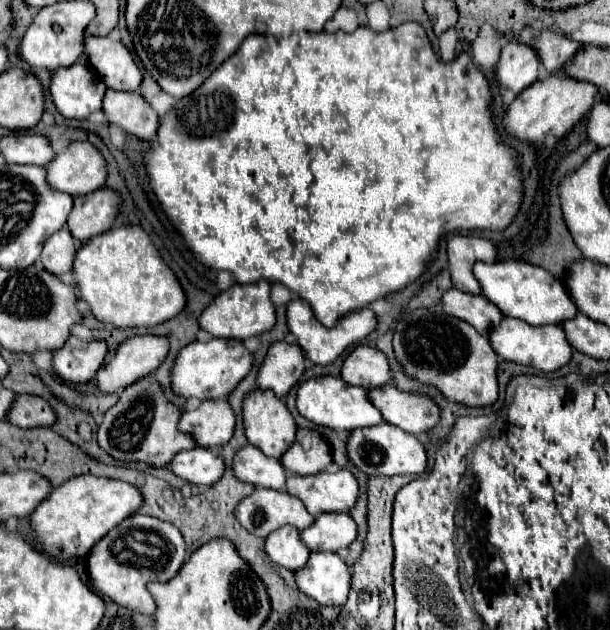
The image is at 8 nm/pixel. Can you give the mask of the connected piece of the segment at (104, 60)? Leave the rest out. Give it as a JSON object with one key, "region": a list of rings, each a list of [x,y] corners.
{"region":[[[87,36],[85,54],[91,66],[103,76],[107,88],[125,92],[137,92],[141,88],[143,74],[121,40],[109,36]]]}

